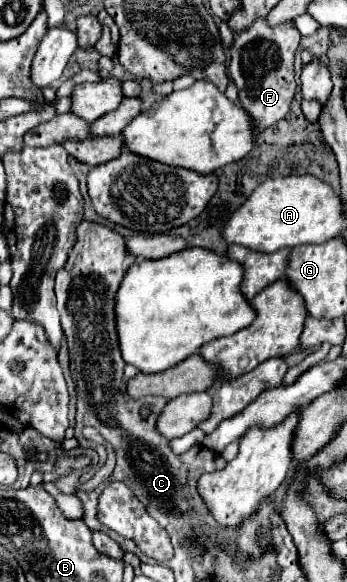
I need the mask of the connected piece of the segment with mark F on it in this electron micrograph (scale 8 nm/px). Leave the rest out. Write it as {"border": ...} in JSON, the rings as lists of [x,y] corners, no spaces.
{"border":[[[258,19],[250,29],[242,33],[234,33],[234,45],[230,49],[230,77],[238,87],[240,105],[248,113],[248,117],[254,119],[254,133],[260,135],[270,125],[278,123],[290,109],[294,91],[296,91],[296,79],[294,79],[294,53],[300,45],[300,33],[294,29],[292,21],[282,23],[278,27],[270,27],[266,19]]]}

